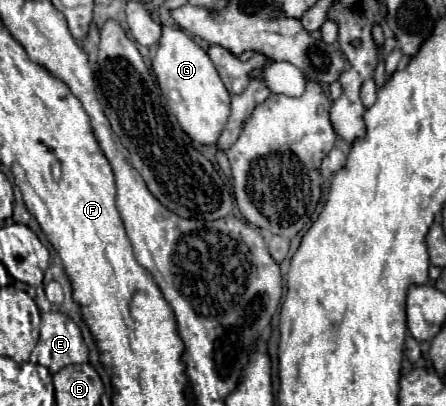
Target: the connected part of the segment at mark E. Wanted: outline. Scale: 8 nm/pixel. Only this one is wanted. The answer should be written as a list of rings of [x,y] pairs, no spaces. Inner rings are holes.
[[[50,311],[41,316],[39,340],[29,360],[56,373],[66,365],[86,363],[88,347],[78,325],[68,315]]]

